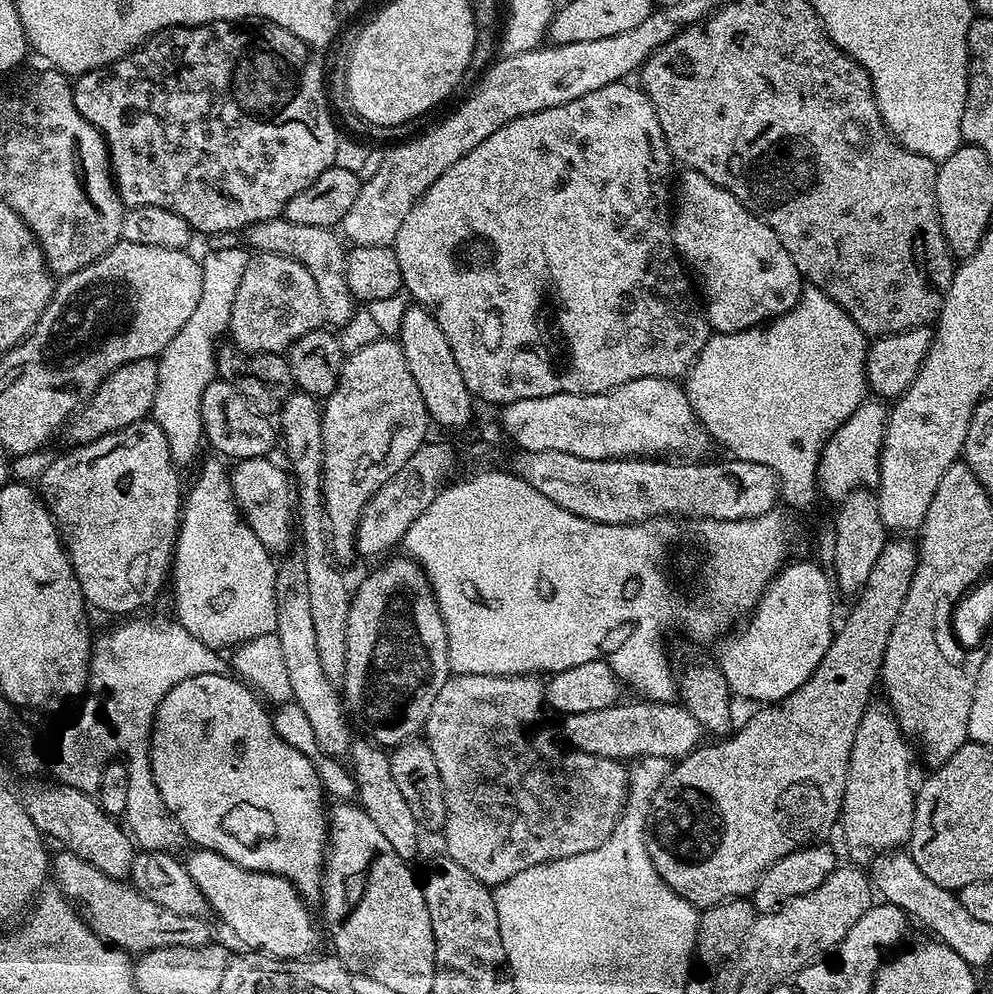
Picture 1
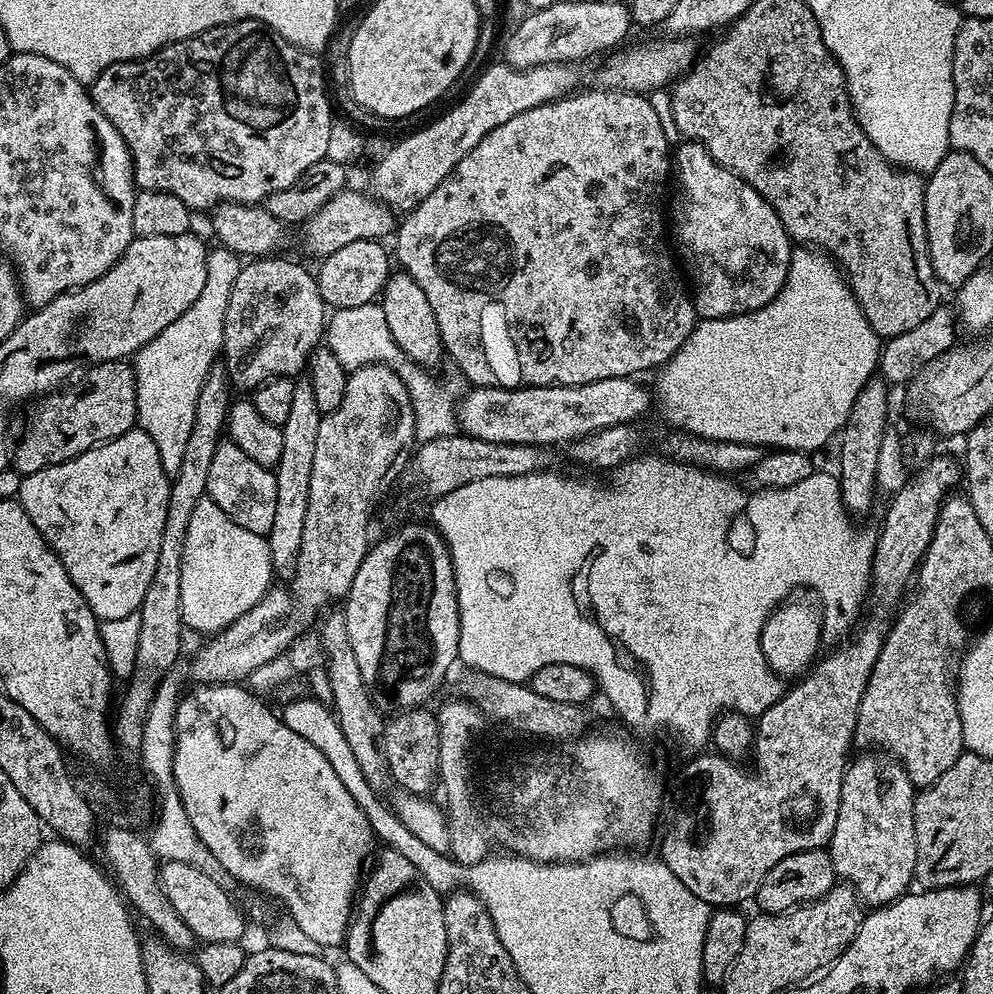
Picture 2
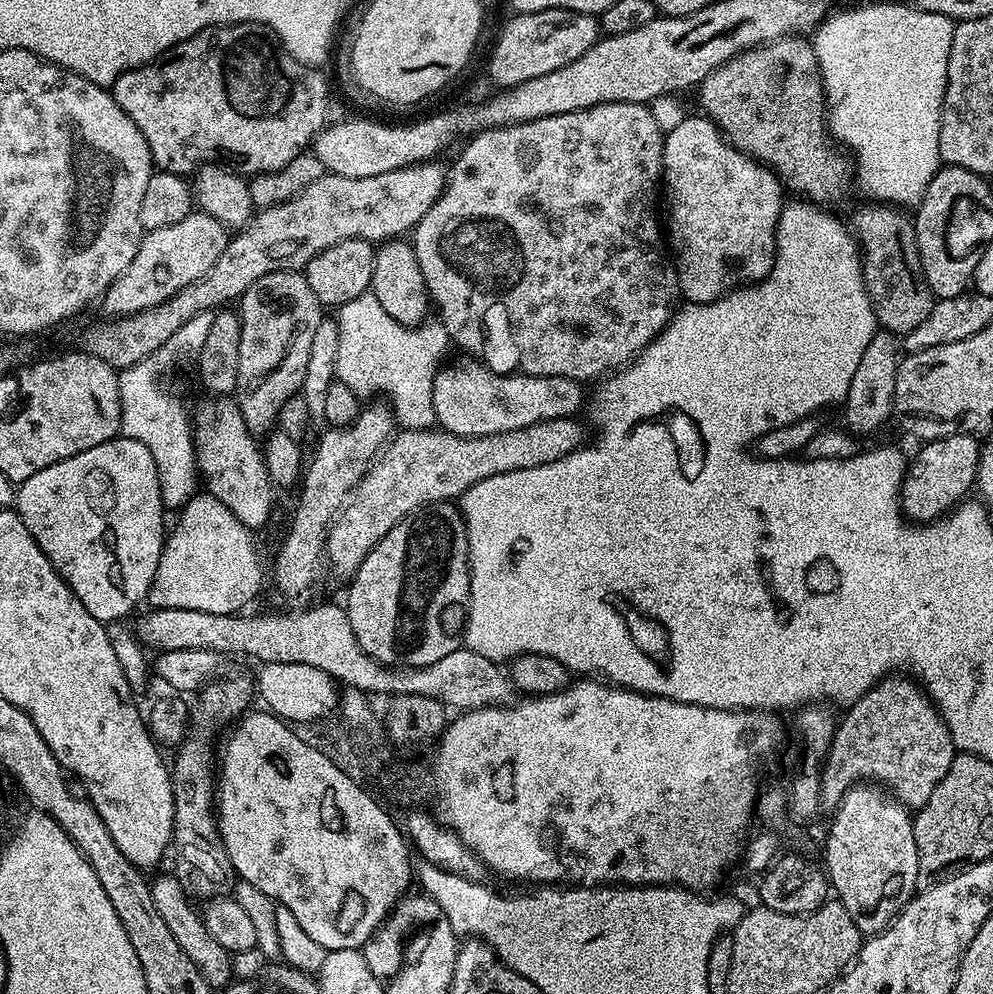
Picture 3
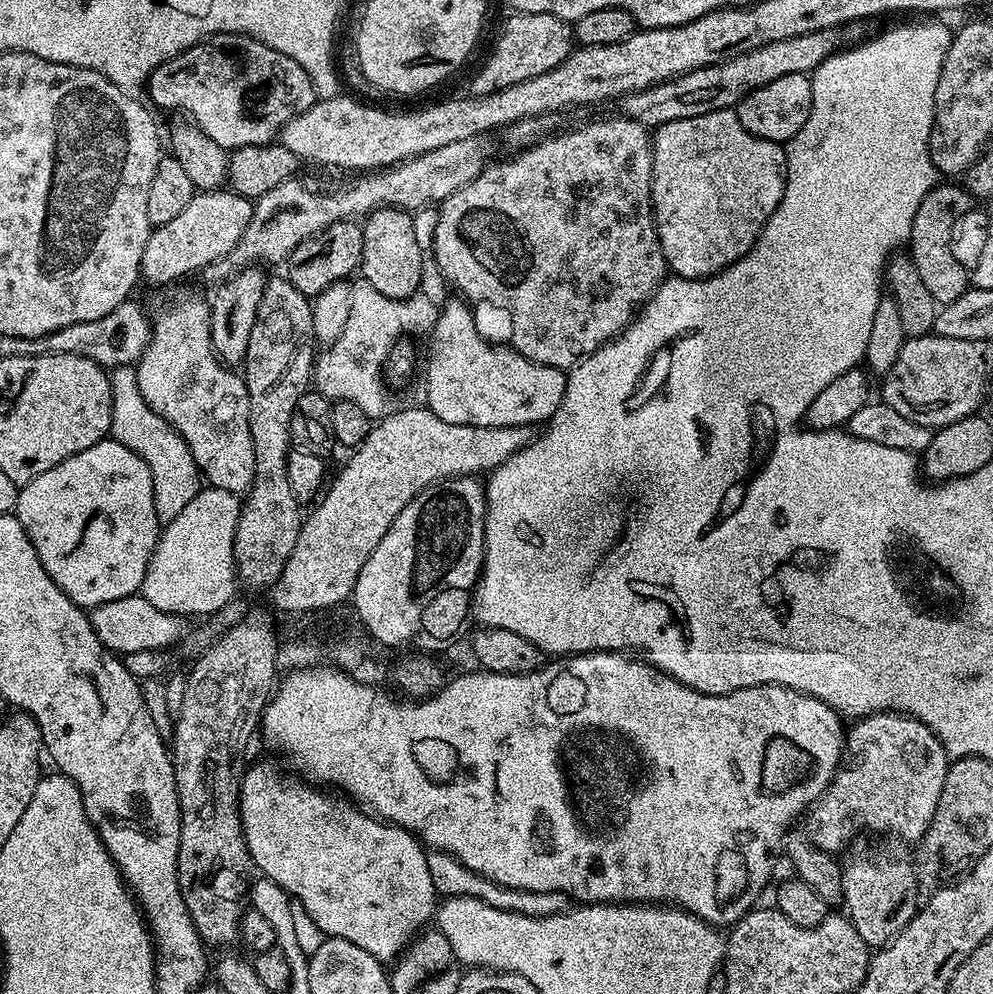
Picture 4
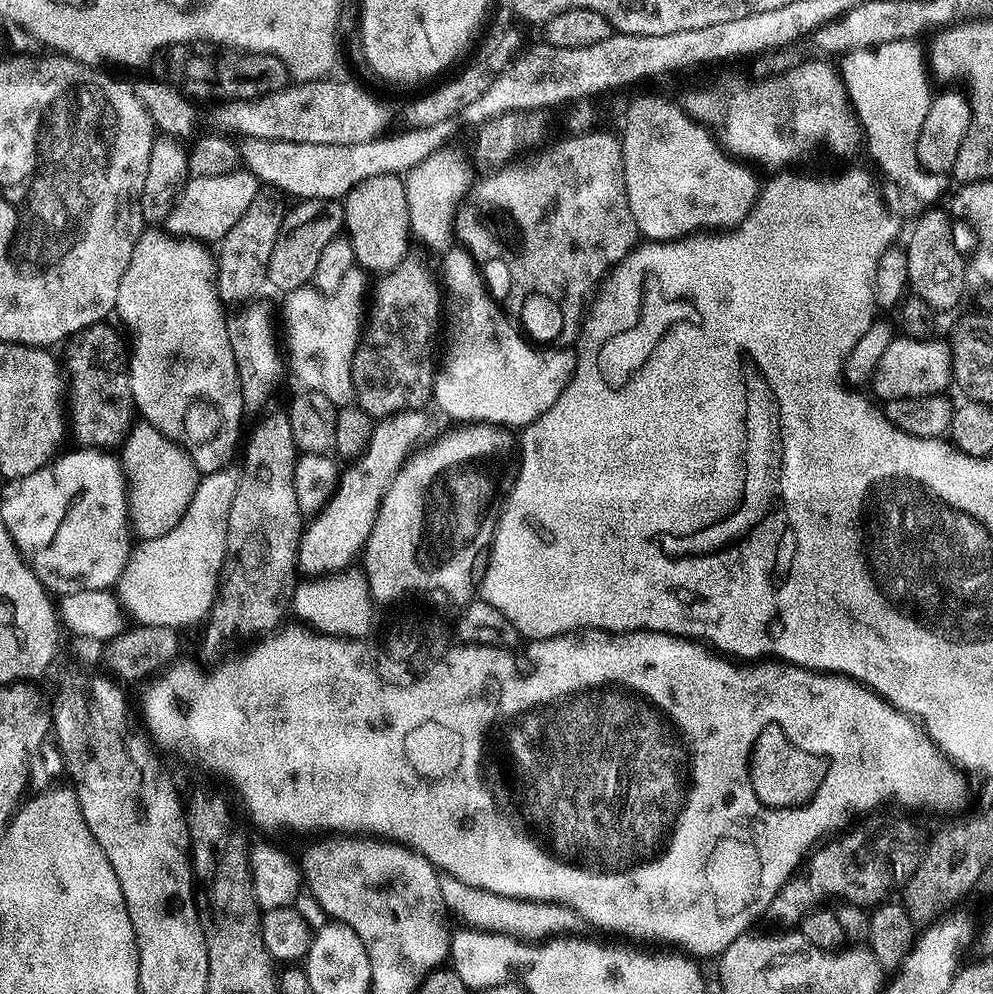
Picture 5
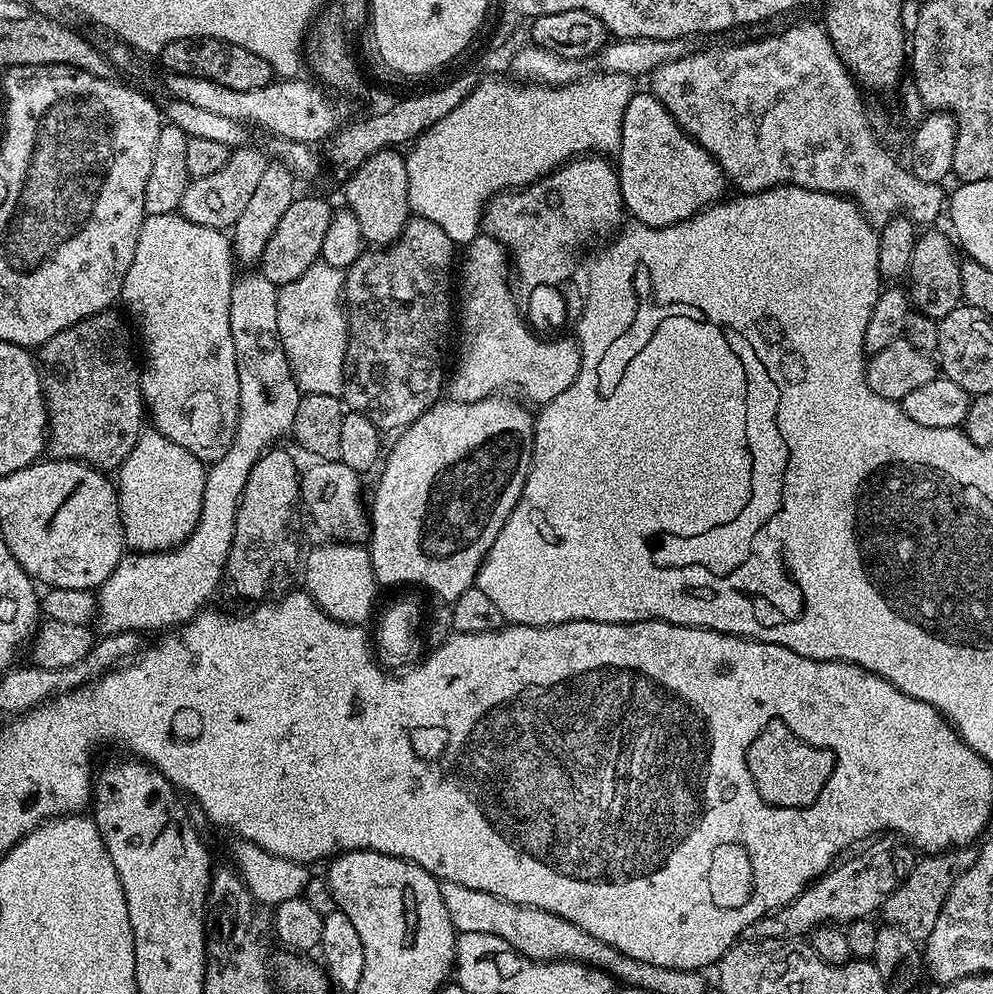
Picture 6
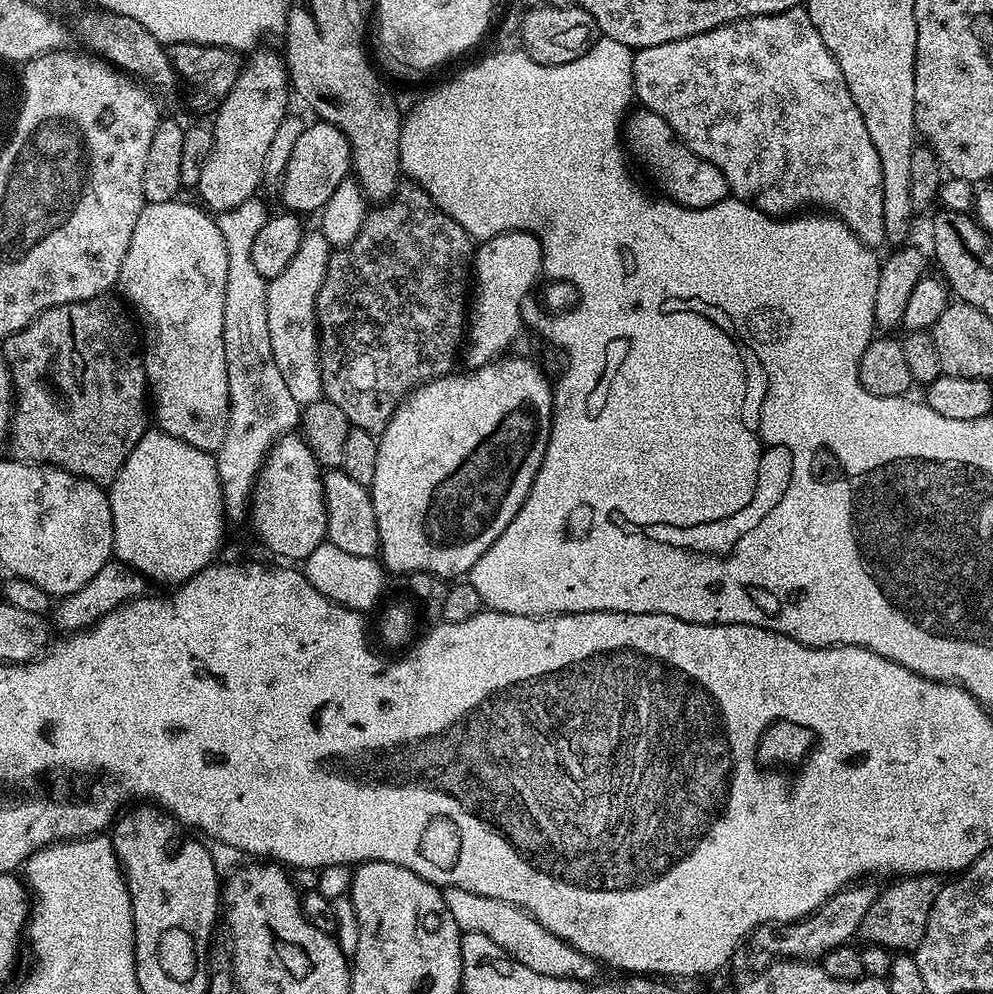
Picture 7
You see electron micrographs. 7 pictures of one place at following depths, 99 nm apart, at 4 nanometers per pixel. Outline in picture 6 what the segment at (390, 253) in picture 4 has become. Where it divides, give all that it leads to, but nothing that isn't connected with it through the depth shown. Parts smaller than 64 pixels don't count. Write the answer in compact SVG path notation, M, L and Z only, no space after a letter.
M395 147L379 148L366 158L355 172L347 177L344 200L347 211L358 218L362 230L362 241L368 246L387 246L393 244L400 231L410 219L408 206L408 179L406 178L406 159L400 156Z

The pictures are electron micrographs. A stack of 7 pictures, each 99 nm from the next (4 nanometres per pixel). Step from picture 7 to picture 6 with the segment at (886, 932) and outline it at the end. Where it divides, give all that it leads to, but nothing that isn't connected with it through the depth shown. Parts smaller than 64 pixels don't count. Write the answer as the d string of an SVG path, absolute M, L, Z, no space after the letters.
M949 850L939 854L928 854L925 858L917 859L914 870L908 873L906 879L892 891L890 899L884 903L883 919L896 928L906 930L910 938L917 942L928 939L930 930L934 930L934 922L938 922L938 914L942 914L942 906L958 878L970 866L974 866L975 855L968 850Z

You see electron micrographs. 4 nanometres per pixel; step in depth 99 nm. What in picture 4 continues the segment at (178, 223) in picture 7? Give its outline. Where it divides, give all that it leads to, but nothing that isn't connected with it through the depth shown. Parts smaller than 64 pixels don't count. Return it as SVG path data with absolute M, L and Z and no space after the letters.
M188 296L185 300L180 300L177 304L166 309L160 317L155 317L152 325L152 337L146 346L146 350L140 355L139 360L134 365L136 369L136 381L138 382L138 390L142 390L142 398L146 398L146 406L150 406L150 410L154 410L154 414L158 414L158 418L166 418L166 422L170 422L170 426L174 426L174 430L186 442L186 446L190 446L190 454L194 454L194 462L200 467L200 475L213 488L221 488L222 490L230 490L237 494L247 493L249 486L254 478L254 442L250 438L250 422L248 421L248 391L244 385L244 377L239 371L233 370L216 356L216 352L212 349L211 344L211 310L209 301L203 300L200 296Z

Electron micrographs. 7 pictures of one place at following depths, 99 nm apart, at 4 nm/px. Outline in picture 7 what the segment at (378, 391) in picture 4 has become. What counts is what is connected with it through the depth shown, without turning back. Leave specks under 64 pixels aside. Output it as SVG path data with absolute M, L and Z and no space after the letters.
M319 230L305 231L290 266L278 274L278 278L268 281L266 294L266 317L270 322L269 330L274 330L274 338L288 338L278 350L294 350L294 354L284 354L282 377L290 389L291 397L298 405L318 402L324 394L322 370L320 369L320 329L316 326L316 299L318 290L326 278L328 260L333 254L333 247Z

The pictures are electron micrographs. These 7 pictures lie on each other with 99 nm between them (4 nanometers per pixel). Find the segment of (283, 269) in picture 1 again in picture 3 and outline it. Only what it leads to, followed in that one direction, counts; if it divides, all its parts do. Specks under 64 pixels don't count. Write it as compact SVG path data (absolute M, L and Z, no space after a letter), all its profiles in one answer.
M303 271L266 274L241 294L241 342L234 399L253 436L263 437L279 421L282 406L303 389L310 345L322 319L320 311L320 299L310 290Z

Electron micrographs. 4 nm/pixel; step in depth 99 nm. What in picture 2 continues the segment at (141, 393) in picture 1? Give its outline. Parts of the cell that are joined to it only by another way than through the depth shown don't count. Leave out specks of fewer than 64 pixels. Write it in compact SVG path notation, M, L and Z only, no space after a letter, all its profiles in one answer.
M127 359L111 360L91 365L88 372L73 388L61 387L49 392L35 401L36 409L32 412L32 421L28 424L28 433L20 445L15 445L10 460L22 477L34 474L38 470L46 470L46 466L54 466L74 458L91 448L99 448L101 444L124 436L134 427L136 422L136 369Z

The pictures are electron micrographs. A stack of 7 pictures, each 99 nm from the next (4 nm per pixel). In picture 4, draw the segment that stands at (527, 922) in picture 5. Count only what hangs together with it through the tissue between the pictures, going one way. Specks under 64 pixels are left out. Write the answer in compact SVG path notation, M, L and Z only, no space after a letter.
M428 852L426 867L430 869L430 882L434 882L437 893L441 897L469 896L478 898L498 910L510 910L527 916L553 916L562 914L573 907L573 897L566 892L554 890L522 890L521 888L507 888L501 884L495 884L490 878L479 876L474 870L470 870L458 858L454 858L449 852Z

